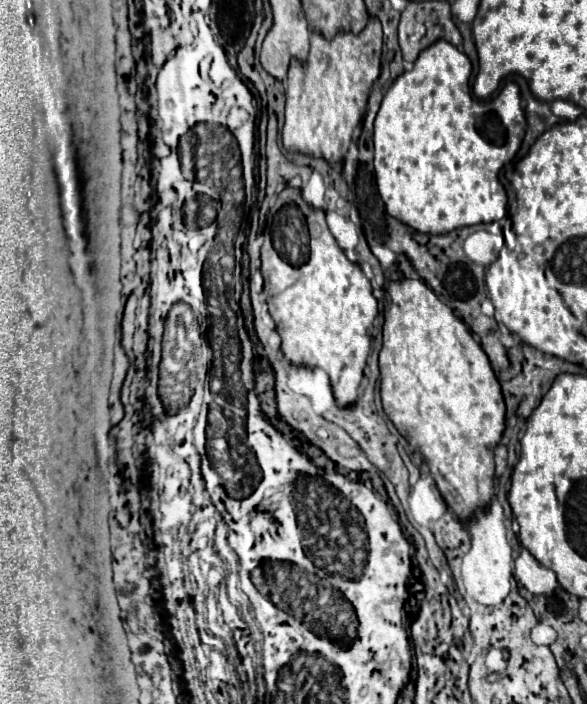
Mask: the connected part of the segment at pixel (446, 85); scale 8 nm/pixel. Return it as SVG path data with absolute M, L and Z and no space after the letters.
M438 40L436 44L432 44L430 48L426 48L424 52L420 52L418 60L414 62L414 68L410 72L404 72L396 78L396 82L390 86L390 90L386 92L378 116L374 120L374 174L376 174L376 186L378 186L378 194L386 204L386 212L390 216L394 216L396 220L400 220L402 224L414 228L416 232L422 234L448 234L456 228L462 226L474 226L474 224L488 224L488 222L496 222L502 220L507 215L507 196L504 192L504 186L498 180L498 172L500 168L510 162L524 138L524 130L526 130L526 118L524 118L524 110L520 106L520 92L518 86L514 82L508 82L508 88L502 88L498 92L498 96L490 98L490 100L476 100L470 94L468 88L468 78L472 72L472 64L468 60L468 56L460 50L456 50L456 46L448 44L446 40Z

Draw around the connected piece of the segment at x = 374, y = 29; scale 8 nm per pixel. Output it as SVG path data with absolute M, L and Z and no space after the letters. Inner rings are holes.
M370 18L360 34L338 32L332 40L324 38L320 32L310 30L310 52L306 64L292 58L286 80L286 122L282 130L282 140L286 150L296 150L314 158L326 158L330 164L338 164L352 142L352 132L358 126L367 108L370 88L380 76L380 54L382 54L382 26L378 18Z

